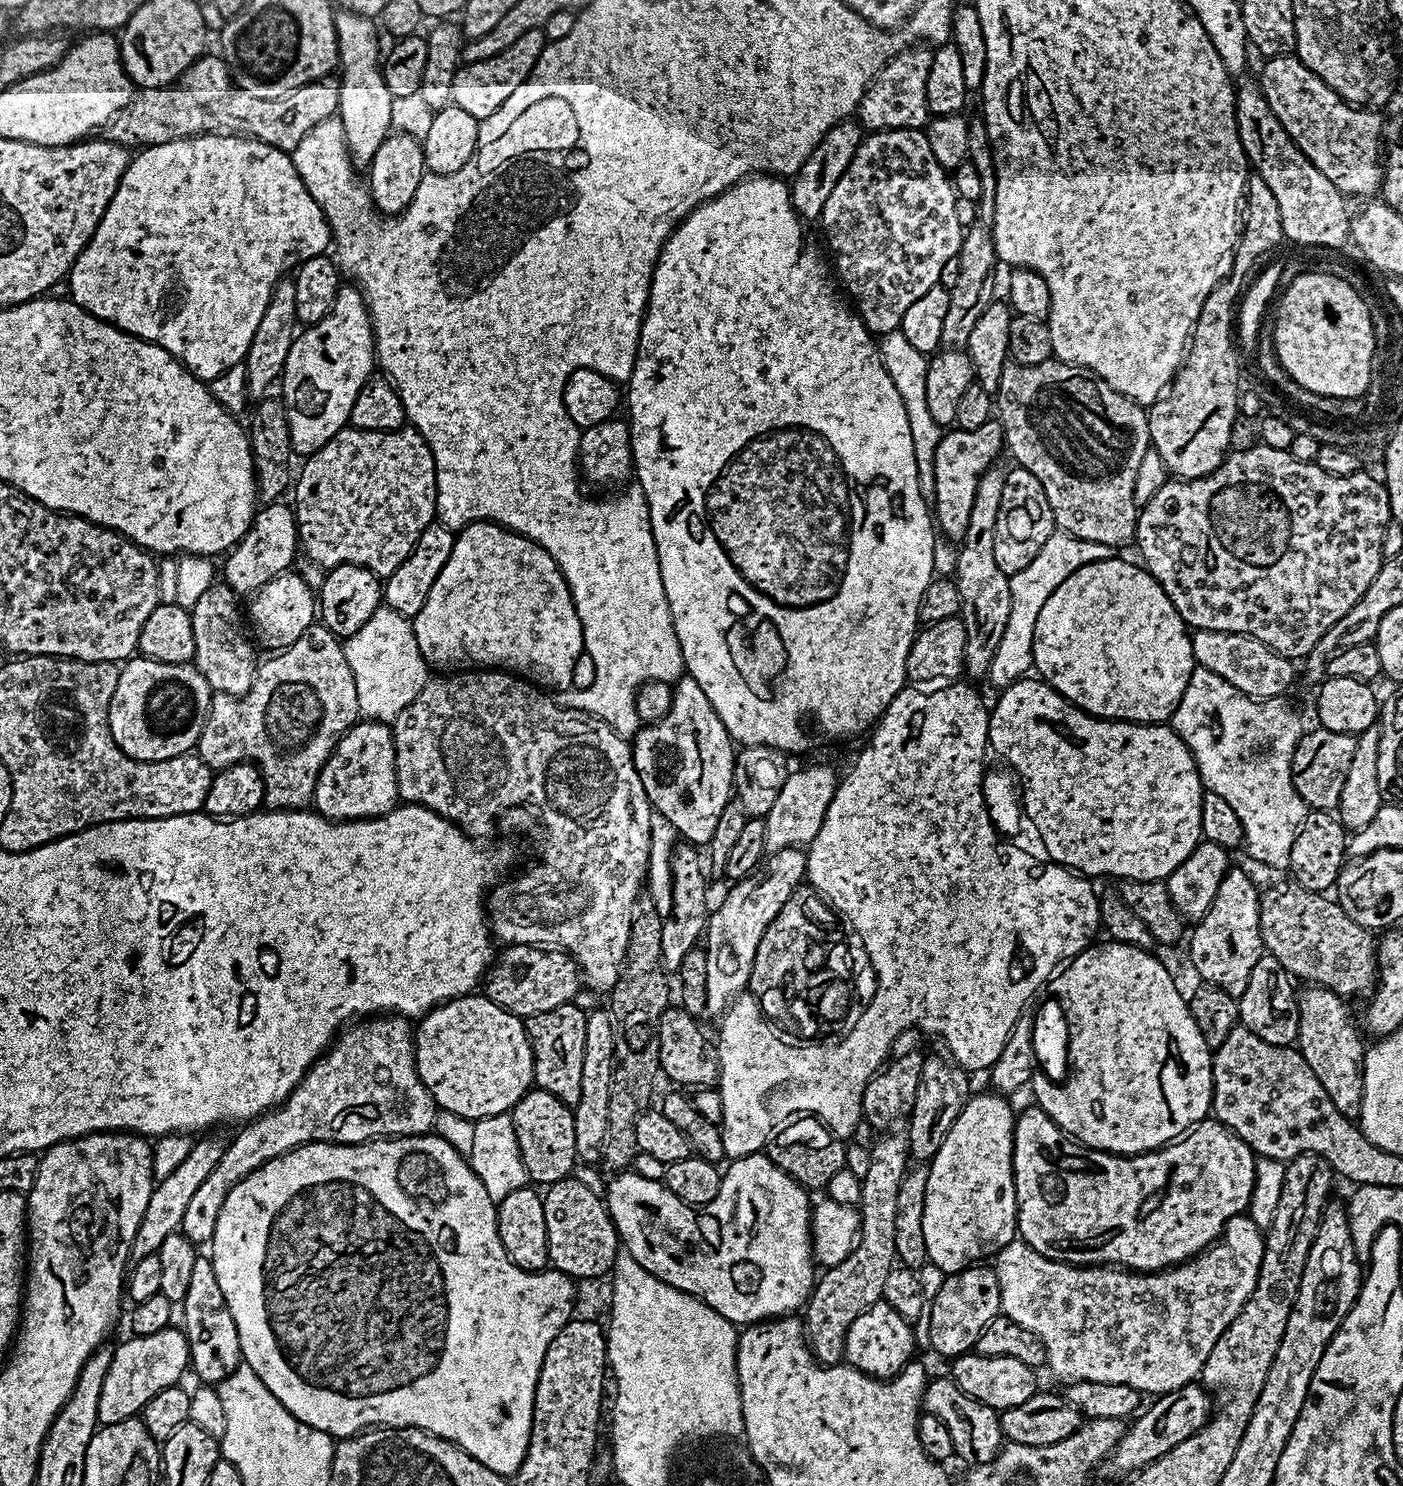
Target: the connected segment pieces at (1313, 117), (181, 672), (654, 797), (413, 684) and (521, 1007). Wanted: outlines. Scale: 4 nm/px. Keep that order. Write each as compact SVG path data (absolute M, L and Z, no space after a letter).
M1295 54L1287 56L1274 56L1263 61L1264 69L1258 75L1258 83L1262 94L1266 98L1266 102L1270 102L1270 110L1274 110L1274 118L1278 118L1278 122L1282 122L1282 126L1286 130L1286 134L1290 134L1290 138L1298 146L1298 150L1309 160L1314 166L1318 166L1318 170L1322 170L1322 174L1326 174L1326 178L1330 178L1330 182L1334 182L1334 186L1342 193L1352 196L1368 196L1364 198L1372 198L1372 196L1381 191L1382 188L1382 137L1386 131L1385 117L1380 117L1376 110L1365 110L1363 107L1347 104L1345 100L1336 93L1330 86L1326 86L1326 82L1322 82L1322 78L1318 78L1318 74L1314 74L1307 66L1296 57Z
M143 658L129 659L120 669L118 686L114 686L114 698L110 698L110 710L108 711L110 734L114 738L116 745L120 747L131 760L155 762L157 760L169 760L170 758L189 755L189 753L195 749L198 738L202 734L202 726L206 726L208 712L212 709L213 695L214 693L211 686L206 682L206 678L202 678L202 674L196 669L195 663L167 664L166 662L154 662L153 660L145 660Z
M690 675L681 676L675 681L666 718L653 724L645 723L636 735L631 737L630 743L632 761L638 770L638 778L642 778L642 786L653 809L666 817L687 843L693 846L706 846L714 834L714 826L718 826L718 818L722 818L722 810L734 792L732 779L737 749L722 718L718 718L714 706L710 706L710 698L706 698L702 686L698 686L698 682L694 682Z
M381 606L362 629L343 641L346 662L354 674L360 716L390 724L414 700L430 679L430 668L418 649L411 619Z
M510 944L501 949L484 974L482 992L502 1010L527 1018L546 1014L546 1010L554 1010L577 999L576 991L582 988L582 977L576 961L567 952L534 944Z

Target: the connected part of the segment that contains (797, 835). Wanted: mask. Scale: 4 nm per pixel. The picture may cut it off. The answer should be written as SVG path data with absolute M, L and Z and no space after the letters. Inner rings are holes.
M814 764L800 770L793 769L778 792L777 801L773 803L764 817L766 826L765 853L772 855L778 850L790 847L803 847L811 844L825 820L826 810L836 793L838 774L826 764Z

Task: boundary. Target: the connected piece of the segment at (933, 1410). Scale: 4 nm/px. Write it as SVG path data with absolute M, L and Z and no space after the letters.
M947 1375L937 1380L929 1379L925 1383L922 1408L927 1415L940 1418L946 1430L950 1430L953 1453L957 1457L961 1456L965 1465L981 1464L994 1459L1005 1443L997 1409L970 1398L970 1394L963 1392Z

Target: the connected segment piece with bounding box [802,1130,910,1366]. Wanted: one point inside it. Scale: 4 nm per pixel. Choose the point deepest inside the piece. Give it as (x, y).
(846, 1290)

